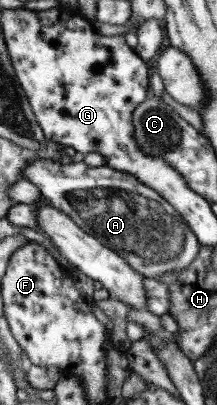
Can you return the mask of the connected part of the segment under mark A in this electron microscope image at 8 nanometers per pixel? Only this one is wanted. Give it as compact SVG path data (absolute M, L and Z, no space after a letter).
M34 160L25 167L24 179L37 187L46 205L65 213L143 278L181 271L199 253L200 245L183 217L133 175L107 166L88 167L84 161L60 165L52 160Z

